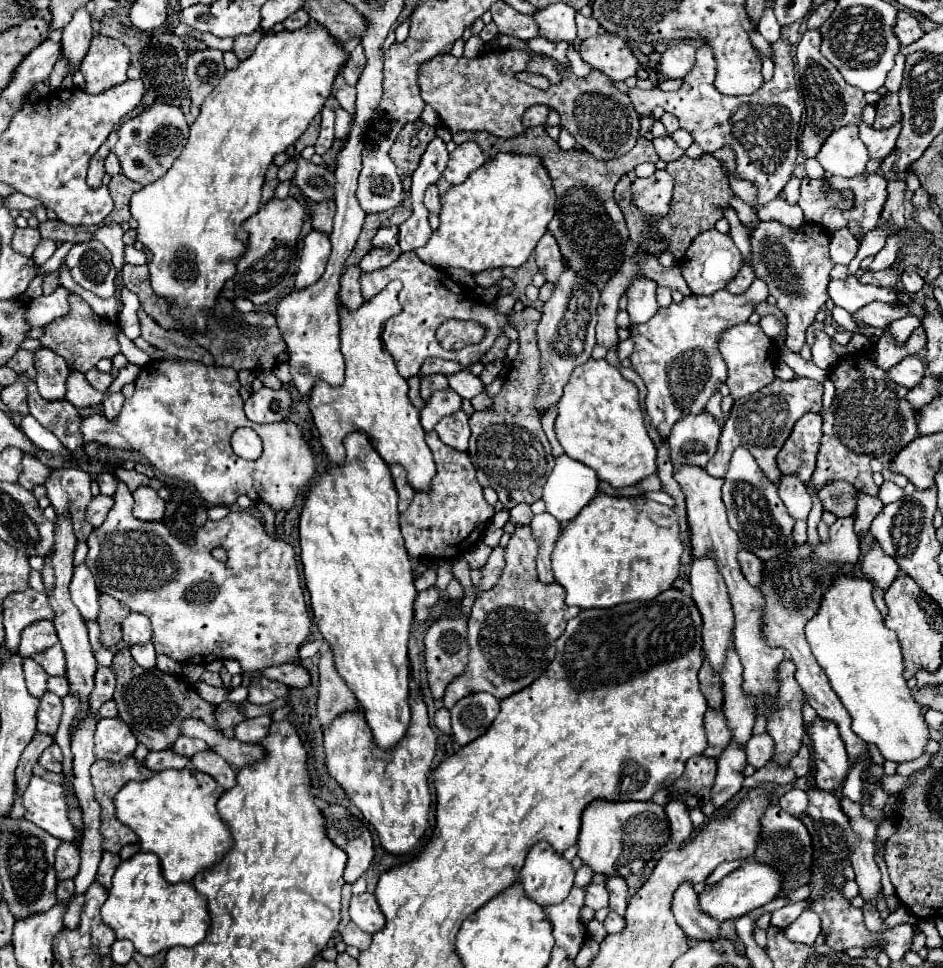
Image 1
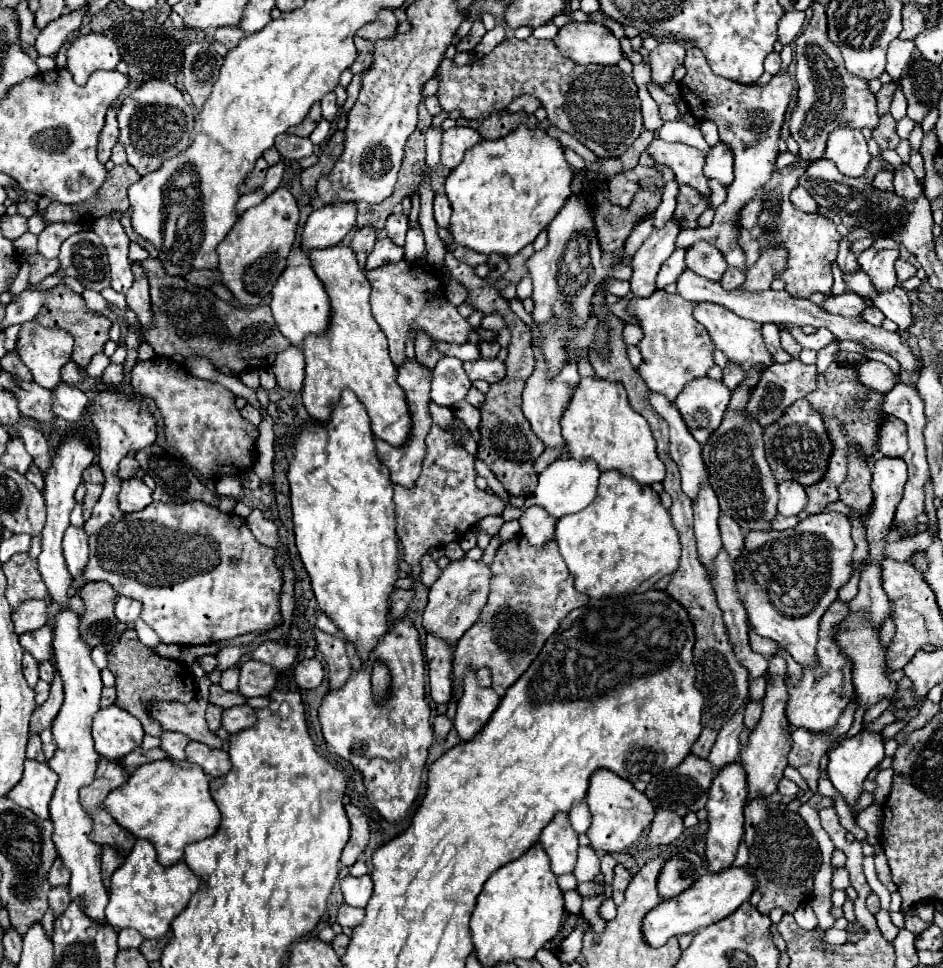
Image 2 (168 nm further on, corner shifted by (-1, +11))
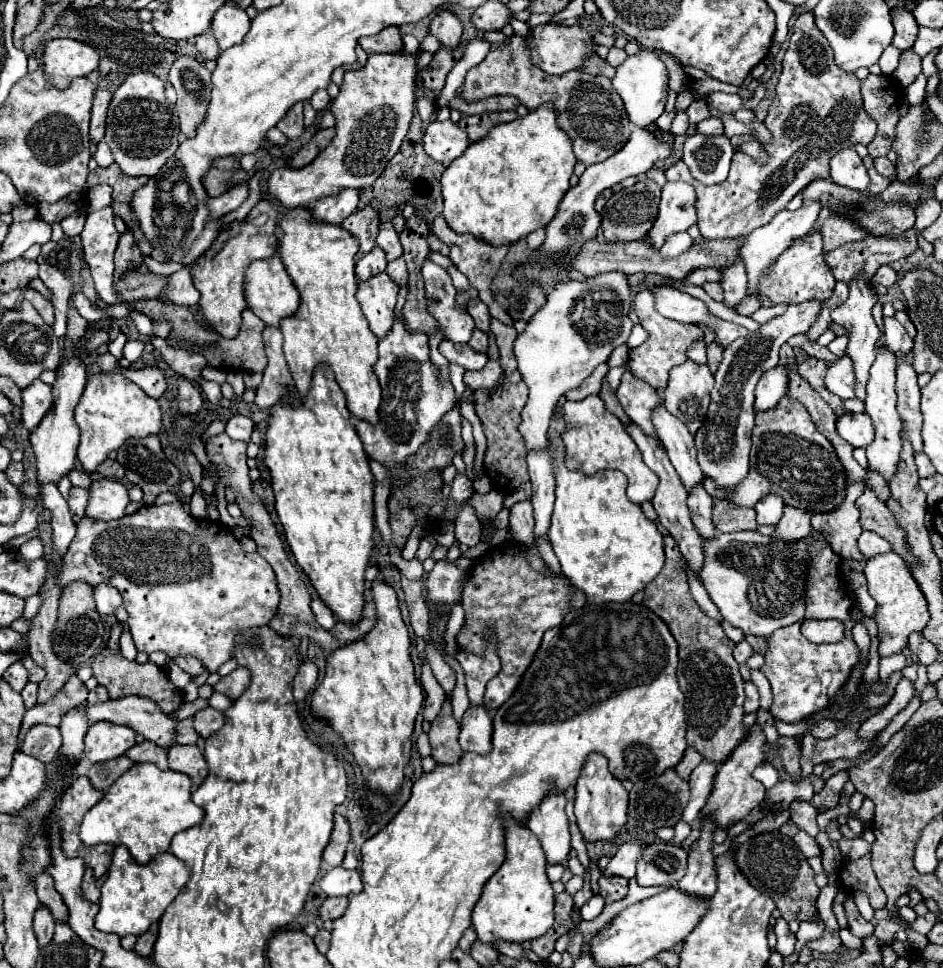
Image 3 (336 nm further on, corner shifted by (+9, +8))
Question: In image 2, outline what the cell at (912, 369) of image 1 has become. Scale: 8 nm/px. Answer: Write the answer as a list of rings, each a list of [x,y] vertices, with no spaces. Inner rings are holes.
[[[866,360],[860,366],[856,366],[856,382],[880,394],[894,388],[894,378],[896,378],[894,372],[882,362]]]

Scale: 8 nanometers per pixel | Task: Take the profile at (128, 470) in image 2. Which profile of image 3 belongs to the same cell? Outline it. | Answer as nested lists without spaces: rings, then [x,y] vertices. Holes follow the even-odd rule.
[[[106,459],[100,467],[98,467],[98,473],[106,479],[122,479],[124,477],[124,469],[120,467],[118,461],[112,461],[112,459]]]

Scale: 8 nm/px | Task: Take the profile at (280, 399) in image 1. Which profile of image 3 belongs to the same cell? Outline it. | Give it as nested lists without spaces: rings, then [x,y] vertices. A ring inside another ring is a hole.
[[[234,415],[226,423],[226,435],[230,435],[232,439],[238,439],[238,441],[250,441],[252,429],[254,429],[254,421],[246,415]]]

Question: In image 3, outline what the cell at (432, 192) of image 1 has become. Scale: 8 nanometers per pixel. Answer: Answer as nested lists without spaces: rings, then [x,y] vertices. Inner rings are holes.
[[[436,217],[436,219],[430,223],[430,233],[434,233],[438,239],[442,239],[442,241],[450,247],[450,259],[452,259],[454,265],[470,279],[472,287],[478,289],[480,299],[482,299],[482,301],[488,305],[488,309],[490,309],[490,315],[506,323],[506,319],[510,319],[510,315],[506,313],[506,309],[504,309],[502,305],[498,305],[498,301],[494,299],[494,295],[492,295],[492,291],[490,291],[490,285],[492,285],[492,279],[496,277],[496,273],[500,271],[500,265],[502,265],[502,259],[504,259],[508,247],[490,247],[488,243],[478,243],[478,239],[474,239],[474,235],[460,235],[460,233],[454,233],[454,231],[446,225],[444,217]]]

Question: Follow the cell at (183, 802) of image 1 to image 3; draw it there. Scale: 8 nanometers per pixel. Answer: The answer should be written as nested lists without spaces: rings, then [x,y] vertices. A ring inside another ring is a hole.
[[[136,763],[116,783],[104,791],[104,797],[94,805],[80,825],[80,839],[86,845],[112,843],[126,845],[132,857],[146,865],[156,855],[166,853],[176,833],[202,823],[204,811],[192,801],[192,781],[178,771],[162,771],[154,763]]]

